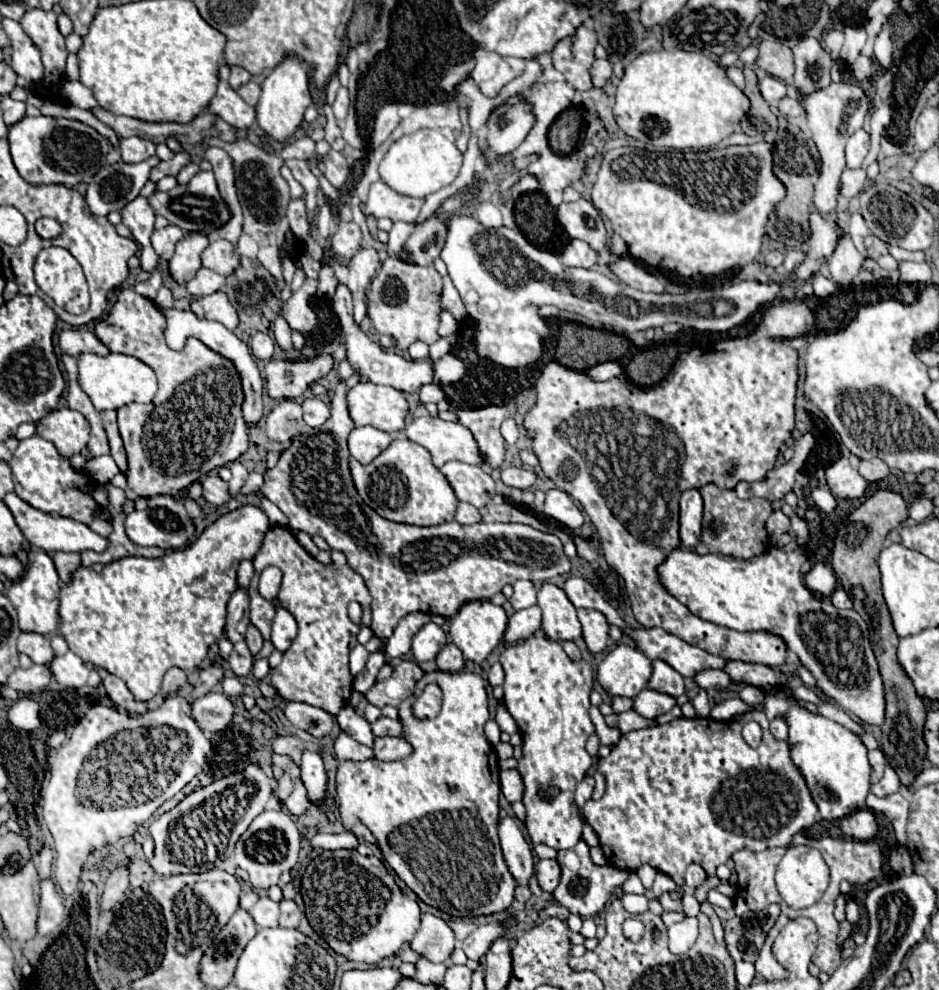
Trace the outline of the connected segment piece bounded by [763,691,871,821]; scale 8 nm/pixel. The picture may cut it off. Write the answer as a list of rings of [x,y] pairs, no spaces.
[[[785,691],[765,697],[763,705],[767,719],[783,717],[787,721],[789,743],[793,745],[791,757],[805,775],[805,781],[821,811],[821,817],[831,821],[831,819],[841,819],[857,809],[863,809],[865,797],[869,795],[871,787],[869,783],[871,765],[867,761],[867,749],[859,741],[859,737],[853,731],[841,727],[839,723],[825,719],[821,715],[813,715],[807,709],[799,707],[797,703],[789,701]]]

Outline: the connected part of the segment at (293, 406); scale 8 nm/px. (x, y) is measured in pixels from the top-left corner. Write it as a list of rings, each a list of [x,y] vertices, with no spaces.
[[[293,399],[275,403],[267,415],[267,437],[279,443],[287,443],[305,431],[301,405]]]

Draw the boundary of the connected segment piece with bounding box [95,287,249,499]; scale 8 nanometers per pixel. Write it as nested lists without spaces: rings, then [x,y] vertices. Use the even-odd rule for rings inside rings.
[[[123,287],[119,291],[111,313],[95,325],[97,339],[105,347],[109,347],[109,351],[125,353],[141,359],[157,373],[157,381],[159,381],[157,395],[151,403],[147,405],[131,403],[117,409],[119,431],[127,451],[127,465],[129,465],[125,473],[127,499],[177,495],[183,489],[187,489],[193,481],[199,481],[209,471],[239,459],[249,447],[247,423],[241,413],[243,393],[241,393],[241,379],[237,377],[237,369],[233,369],[233,365],[229,365],[225,357],[213,353],[207,345],[203,345],[195,337],[189,337],[187,345],[181,351],[169,349],[165,343],[165,327],[167,323],[161,309],[151,299],[135,293],[131,287]]]

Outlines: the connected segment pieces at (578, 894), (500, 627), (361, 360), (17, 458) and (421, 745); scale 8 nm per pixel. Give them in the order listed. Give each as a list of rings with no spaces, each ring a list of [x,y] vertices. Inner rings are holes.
[[[581,839],[573,849],[569,849],[569,851],[559,851],[557,859],[559,859],[559,865],[561,865],[561,881],[559,881],[559,885],[555,887],[553,897],[555,897],[555,901],[557,901],[559,905],[567,907],[571,913],[581,915],[581,917],[593,917],[597,911],[603,911],[605,903],[611,899],[613,889],[619,887],[619,885],[629,877],[629,871],[611,867],[611,865],[605,865],[605,867],[595,865],[595,863],[591,861],[591,857],[589,857],[589,847],[587,847],[587,843],[585,843],[583,839]],[[567,857],[569,857],[569,861],[571,861],[571,857],[573,857],[573,861],[577,861],[577,869],[575,869],[575,865],[573,865],[573,867],[567,865],[567,861],[565,861]]]
[[[469,601],[451,617],[449,635],[463,657],[481,663],[501,643],[507,629],[507,613],[489,601]]]
[[[337,285],[337,293],[333,295],[333,309],[341,321],[343,333],[345,333],[345,343],[347,343],[347,359],[349,363],[357,369],[357,373],[361,377],[365,377],[367,381],[373,381],[377,385],[389,385],[395,387],[397,391],[405,391],[405,393],[415,393],[419,391],[421,385],[433,383],[433,365],[429,361],[407,361],[403,357],[399,357],[395,351],[391,349],[383,349],[379,343],[371,341],[355,323],[353,323],[353,297],[351,291],[347,289],[347,285]]]
[[[33,435],[29,439],[19,441],[19,447],[13,453],[13,459],[9,461],[13,471],[13,483],[15,493],[29,503],[31,507],[43,511],[43,513],[59,513],[63,517],[71,517],[81,523],[91,523],[93,515],[97,511],[97,503],[93,499],[93,481],[83,471],[75,471],[69,463],[69,459],[61,457],[53,443]]]
[[[433,671],[425,673],[423,679],[417,681],[415,695],[429,683],[437,683],[443,691],[443,709],[435,719],[417,721],[413,717],[413,695],[398,707],[398,719],[403,725],[402,737],[413,747],[413,755],[391,763],[377,759],[367,759],[363,763],[341,761],[335,787],[339,813],[346,831],[341,834],[318,833],[310,843],[312,847],[323,850],[356,849],[362,837],[383,851],[385,861],[423,903],[451,917],[479,917],[499,913],[511,905],[515,881],[503,861],[497,837],[499,757],[483,733],[483,725],[489,719],[485,681],[477,673]]]

